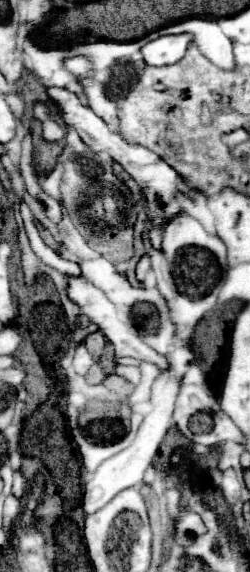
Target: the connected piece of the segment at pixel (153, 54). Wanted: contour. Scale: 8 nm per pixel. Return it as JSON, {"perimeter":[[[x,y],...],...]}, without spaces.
{"perimeter":[[[168,34],[168,36],[160,36],[160,38],[148,42],[142,48],[144,60],[150,66],[176,64],[186,54],[190,40],[192,40],[190,34]]]}

